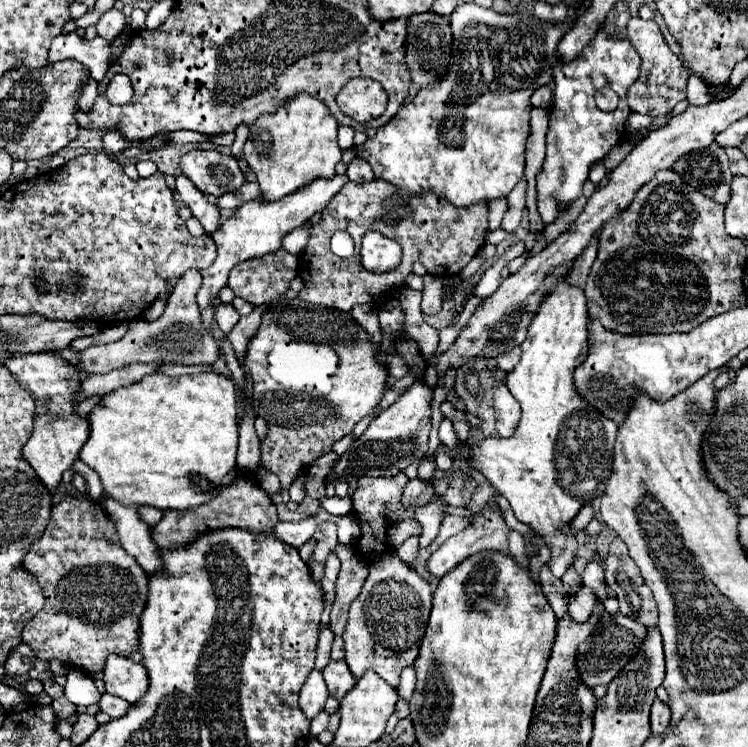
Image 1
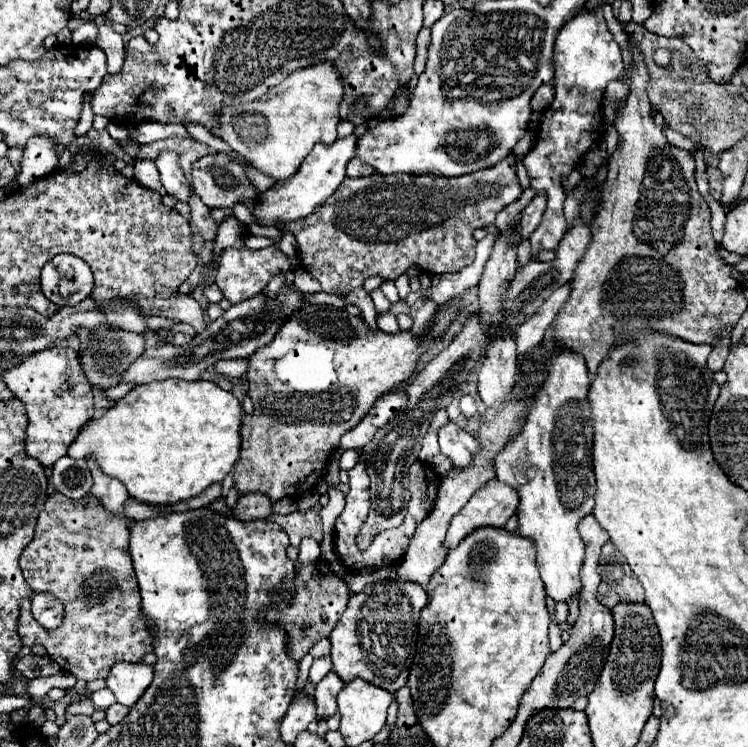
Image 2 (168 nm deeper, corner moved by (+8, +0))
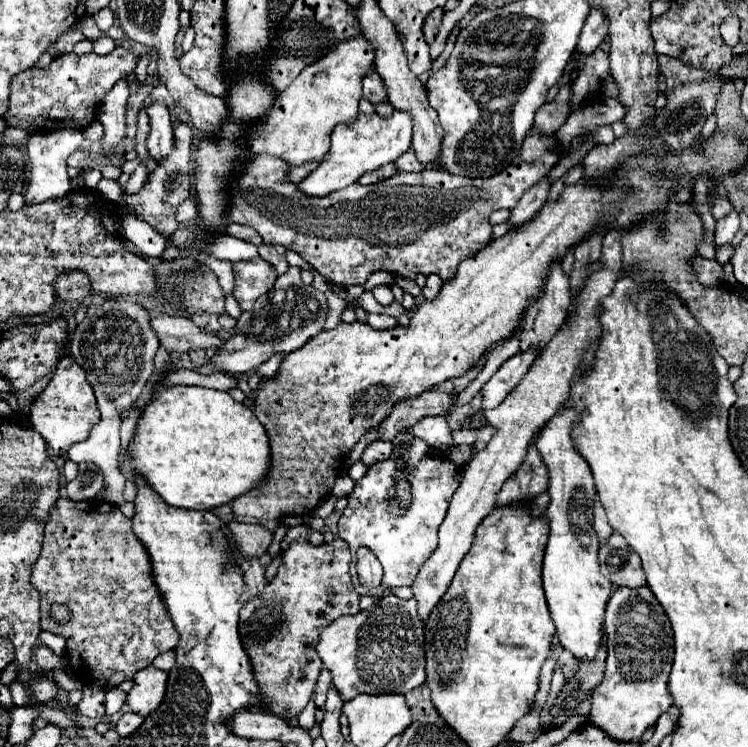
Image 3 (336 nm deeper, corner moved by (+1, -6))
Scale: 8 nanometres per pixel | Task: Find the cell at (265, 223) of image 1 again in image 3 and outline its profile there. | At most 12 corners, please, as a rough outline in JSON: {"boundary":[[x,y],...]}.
{"boundary":[[358,114],[338,124],[300,182],[326,196],[410,150],[412,118]]}

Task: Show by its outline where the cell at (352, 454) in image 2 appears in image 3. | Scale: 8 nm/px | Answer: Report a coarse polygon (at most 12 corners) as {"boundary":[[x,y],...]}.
{"boundary":[[376,440],[364,450],[360,460],[372,466],[386,460],[394,450],[388,440]]}

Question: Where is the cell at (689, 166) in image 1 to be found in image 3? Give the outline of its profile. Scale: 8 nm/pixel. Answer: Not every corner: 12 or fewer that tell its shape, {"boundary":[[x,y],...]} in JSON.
{"boundary":[[726,196],[714,202],[712,216],[716,220],[732,212],[732,204]]}

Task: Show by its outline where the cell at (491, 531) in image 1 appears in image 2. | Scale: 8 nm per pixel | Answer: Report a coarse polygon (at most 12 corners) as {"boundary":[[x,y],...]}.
{"boundary":[[493,480],[451,520],[453,550],[479,526],[503,528],[519,496]]}

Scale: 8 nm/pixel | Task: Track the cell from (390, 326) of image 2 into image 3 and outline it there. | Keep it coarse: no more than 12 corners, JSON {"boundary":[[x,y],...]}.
{"boundary":[[368,314],[366,322],[376,330],[398,324],[394,316]]}

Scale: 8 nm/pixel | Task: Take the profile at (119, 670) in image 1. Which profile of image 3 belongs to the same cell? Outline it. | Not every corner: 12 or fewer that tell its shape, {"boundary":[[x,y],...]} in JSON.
{"boundary":[[154,666],[134,676],[126,704],[148,716],[164,700],[168,672]]}

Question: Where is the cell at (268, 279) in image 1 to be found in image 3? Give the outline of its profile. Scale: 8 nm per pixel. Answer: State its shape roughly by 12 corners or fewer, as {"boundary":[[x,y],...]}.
{"boundary":[[256,256],[234,262],[234,298],[250,310],[278,274]]}

